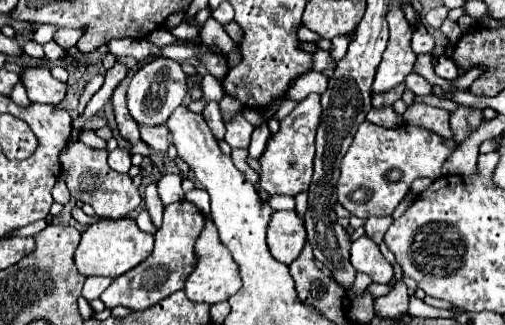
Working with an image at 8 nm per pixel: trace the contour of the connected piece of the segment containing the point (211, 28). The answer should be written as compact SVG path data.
M209 17L207 23L201 27L201 43L207 47L217 47L225 55L235 49L235 41L227 35L225 27L213 17Z

